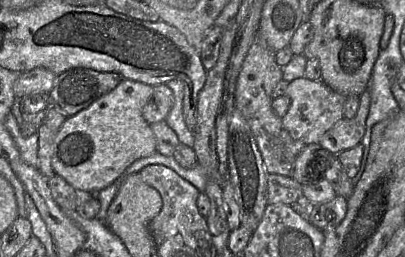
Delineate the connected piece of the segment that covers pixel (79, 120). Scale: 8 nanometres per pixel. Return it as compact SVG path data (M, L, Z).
M123 79L113 90L96 99L87 108L67 117L53 142L51 163L55 173L76 189L97 193L119 178L134 161L157 151L152 129L142 113L152 94L153 86Z

